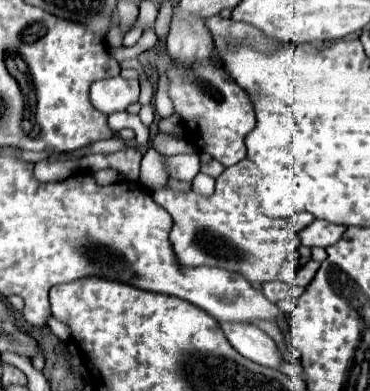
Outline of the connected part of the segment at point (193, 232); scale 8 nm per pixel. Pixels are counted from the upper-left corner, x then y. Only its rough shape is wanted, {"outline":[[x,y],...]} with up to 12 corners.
{"outline":[[249,159],[217,191],[153,191],[183,267],[293,285],[291,219],[257,207]]}

